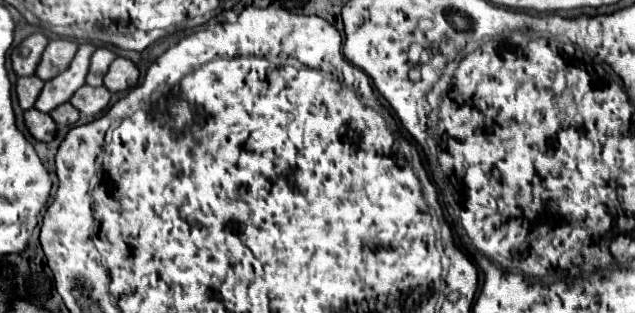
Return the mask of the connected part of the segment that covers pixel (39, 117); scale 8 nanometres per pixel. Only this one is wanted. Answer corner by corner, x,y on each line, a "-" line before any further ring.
32,108
32,110
26,110
24,112
24,120
26,120
26,126
28,126
30,134
36,140
50,142
54,138
54,134
56,134
56,122
52,120
50,114

